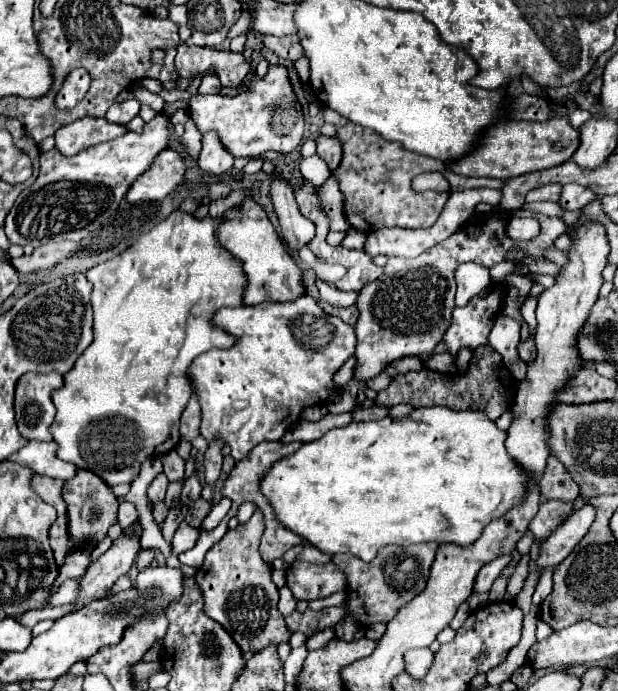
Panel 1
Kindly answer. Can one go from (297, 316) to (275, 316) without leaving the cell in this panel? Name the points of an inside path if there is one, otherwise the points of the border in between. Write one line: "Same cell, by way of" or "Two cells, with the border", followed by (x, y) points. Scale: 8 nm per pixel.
Same cell, by way of (286, 313)

